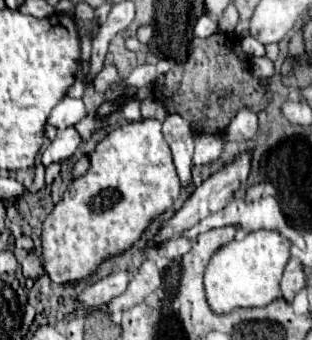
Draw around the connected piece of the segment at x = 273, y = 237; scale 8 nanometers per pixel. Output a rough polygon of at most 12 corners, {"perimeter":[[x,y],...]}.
{"perimeter":[[249,232],[205,270],[215,314],[281,296],[289,240]]}

